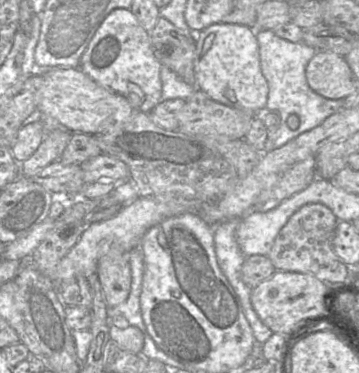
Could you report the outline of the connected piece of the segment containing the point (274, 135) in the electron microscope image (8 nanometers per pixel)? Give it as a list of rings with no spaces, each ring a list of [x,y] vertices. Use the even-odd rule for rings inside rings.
[[[256,29],[255,34],[259,43],[261,71],[269,86],[266,108],[280,116],[280,125],[278,129],[275,132],[268,132],[267,140],[263,148],[263,153],[266,153],[285,145],[287,142],[296,138],[300,134],[320,125],[327,117],[343,108],[343,99],[325,98],[314,92],[309,87],[305,71],[309,60],[316,54],[316,49],[306,45],[303,42],[291,42],[289,40],[283,39],[276,35],[273,30]],[[293,114],[297,115],[300,121],[299,126],[296,129],[289,128],[287,123],[289,116]]]

